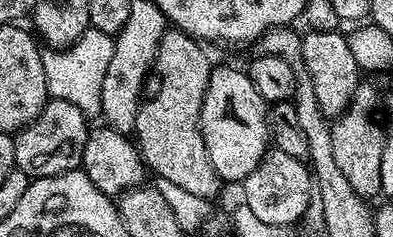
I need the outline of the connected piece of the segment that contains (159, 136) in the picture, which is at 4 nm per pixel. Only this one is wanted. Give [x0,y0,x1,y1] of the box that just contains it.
[135,27,223,199]

